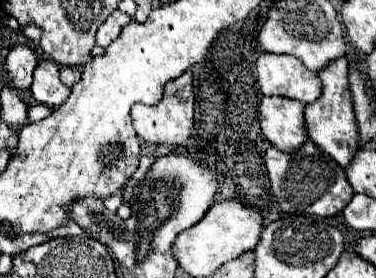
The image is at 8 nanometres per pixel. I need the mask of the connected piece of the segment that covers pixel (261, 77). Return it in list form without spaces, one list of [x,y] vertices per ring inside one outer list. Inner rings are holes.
[[[261,53],[257,57],[257,87],[263,95],[281,95],[311,103],[321,95],[321,81],[317,73],[309,71],[293,55]]]

